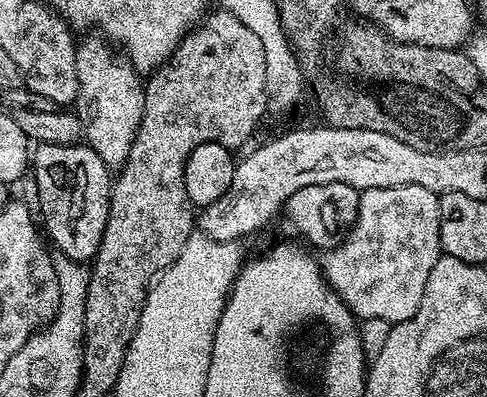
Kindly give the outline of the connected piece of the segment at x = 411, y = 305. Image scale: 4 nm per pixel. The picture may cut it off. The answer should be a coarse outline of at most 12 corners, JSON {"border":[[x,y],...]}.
{"border":[[414,184],[360,191],[323,252],[357,320],[418,313],[441,254],[440,201]]}

